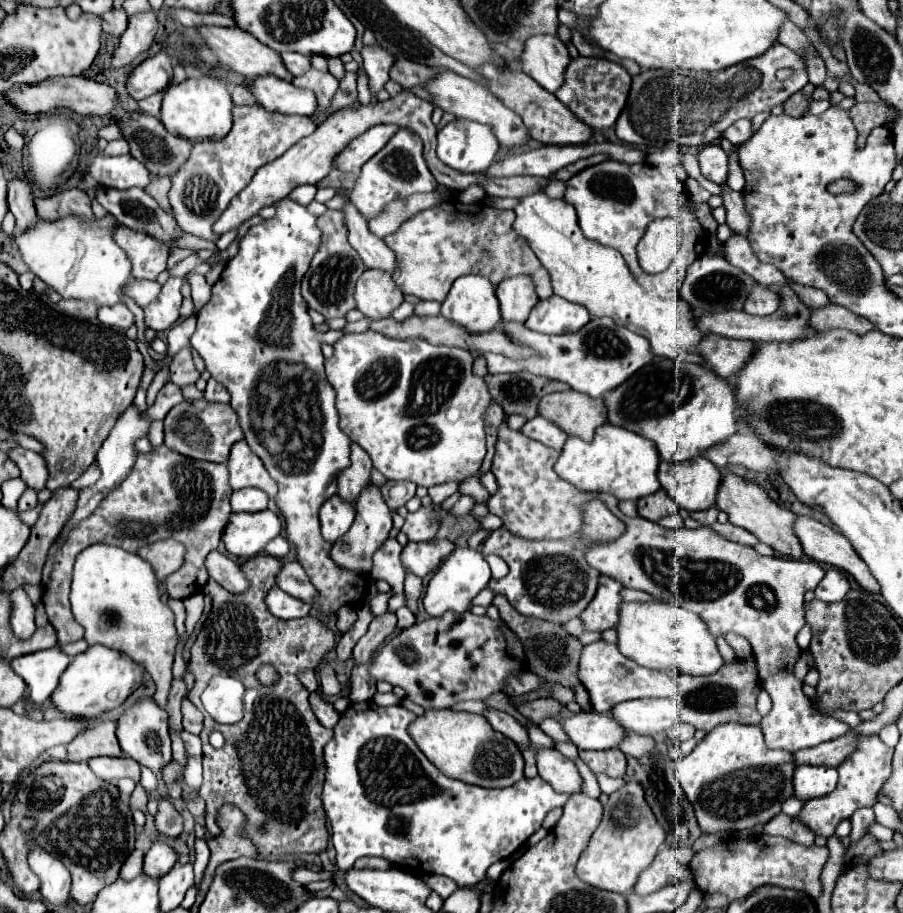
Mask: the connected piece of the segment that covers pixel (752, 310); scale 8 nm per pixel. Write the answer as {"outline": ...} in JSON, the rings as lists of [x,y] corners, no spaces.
{"outline":[[[758,284],[752,294],[746,300],[744,312],[752,314],[752,316],[768,316],[772,312],[776,312],[776,308],[780,306],[780,298],[778,294],[774,294],[772,290],[768,290],[766,286]]]}

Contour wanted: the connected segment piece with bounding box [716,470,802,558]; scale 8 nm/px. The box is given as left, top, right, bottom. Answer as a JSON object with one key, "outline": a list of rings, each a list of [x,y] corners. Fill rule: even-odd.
{"outline":[[[722,470],[722,480],[720,480],[718,496],[716,496],[716,508],[726,512],[728,520],[734,522],[734,526],[740,526],[740,528],[752,532],[754,536],[758,536],[760,542],[772,546],[778,554],[790,556],[790,558],[802,556],[802,546],[792,530],[796,514],[786,510],[784,506],[776,504],[760,484],[748,482],[730,470]]]}

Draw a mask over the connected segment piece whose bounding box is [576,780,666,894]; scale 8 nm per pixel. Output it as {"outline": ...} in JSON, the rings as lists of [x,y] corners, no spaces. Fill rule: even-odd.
{"outline":[[[626,780],[620,790],[610,794],[608,804],[604,806],[604,818],[578,860],[576,876],[600,890],[626,894],[634,888],[638,874],[650,866],[664,842],[666,830],[658,824],[652,808],[648,806],[642,784],[638,780]]]}

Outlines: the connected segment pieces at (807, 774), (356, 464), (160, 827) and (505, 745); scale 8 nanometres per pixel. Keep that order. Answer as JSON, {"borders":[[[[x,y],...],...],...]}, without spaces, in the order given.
{"borders":[[[[798,766],[794,774],[794,794],[812,800],[818,796],[826,796],[836,788],[838,772],[836,768],[818,768],[818,766]]],[[[350,444],[350,460],[350,468],[338,472],[338,496],[354,504],[362,488],[366,488],[370,482],[372,462],[370,456],[362,448],[358,448],[358,444]]],[[[156,796],[158,802],[158,814],[156,814],[156,830],[164,836],[178,838],[182,834],[182,816],[180,812],[172,806],[172,802],[166,796]]],[[[450,708],[426,710],[408,726],[408,732],[424,756],[430,758],[448,778],[484,788],[506,788],[524,778],[524,758],[520,748],[510,738],[496,732],[480,714]]]]}

